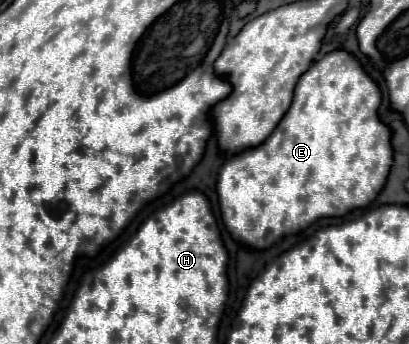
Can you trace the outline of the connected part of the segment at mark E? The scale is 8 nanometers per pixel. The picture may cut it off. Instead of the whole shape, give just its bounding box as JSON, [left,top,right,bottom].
[217,50,393,250]

